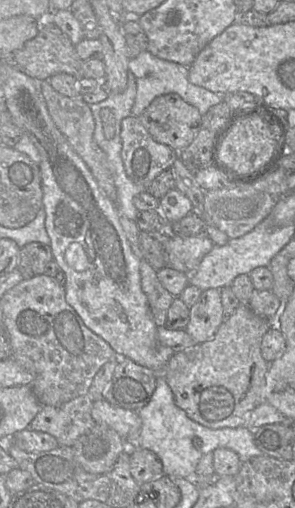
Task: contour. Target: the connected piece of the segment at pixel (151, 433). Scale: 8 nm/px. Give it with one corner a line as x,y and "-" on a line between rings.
163,373
157,374
156,388
152,397
138,414
142,426
137,435
137,445
154,452
159,457
163,473
167,476
193,478
201,457
218,448
233,450
241,463
264,455
254,442
253,431
245,426
211,429
191,420
185,411
176,405
173,392

